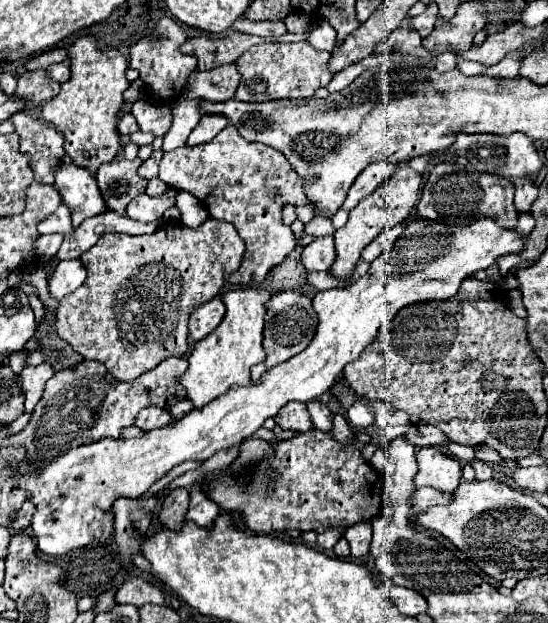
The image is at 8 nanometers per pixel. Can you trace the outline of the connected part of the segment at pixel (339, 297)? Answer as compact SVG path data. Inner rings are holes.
M479 219L469 227L447 227L447 225L435 225L429 221L413 221L403 231L403 237L395 243L395 249L389 249L383 257L375 259L371 263L371 269L365 277L357 279L347 289L327 289L315 295L313 307L319 317L319 327L313 337L313 341L307 345L305 351L291 357L289 361L275 365L271 371L267 371L261 379L261 383L251 385L233 385L227 395L217 397L203 409L193 409L187 413L177 425L165 425L161 429L149 431L139 439L127 439L127 441L115 441L115 439L103 439L91 445L81 445L79 449L71 449L65 455L59 455L57 461L51 461L39 471L31 471L29 475L23 475L19 479L19 485L27 491L31 491L33 503L37 507L33 515L33 533L37 539L37 549L49 557L61 557L69 553L71 549L87 547L87 545L99 545L105 543L113 535L113 501L119 497L137 499L141 497L155 481L159 481L165 473L169 473L175 465L187 461L187 459L209 459L221 449L229 449L237 443L241 443L245 437L253 435L265 419L275 417L281 407L285 407L289 401L309 403L331 389L335 379L341 375L343 367L351 361L355 361L367 345L375 339L379 327L387 321L391 321L399 309L411 303L421 301L433 301L433 299L451 299L461 281L465 277L471 277L473 273L487 269L495 263L497 257L507 253L519 253L523 249L523 241L517 235L517 231L499 229L495 221L491 219Z

